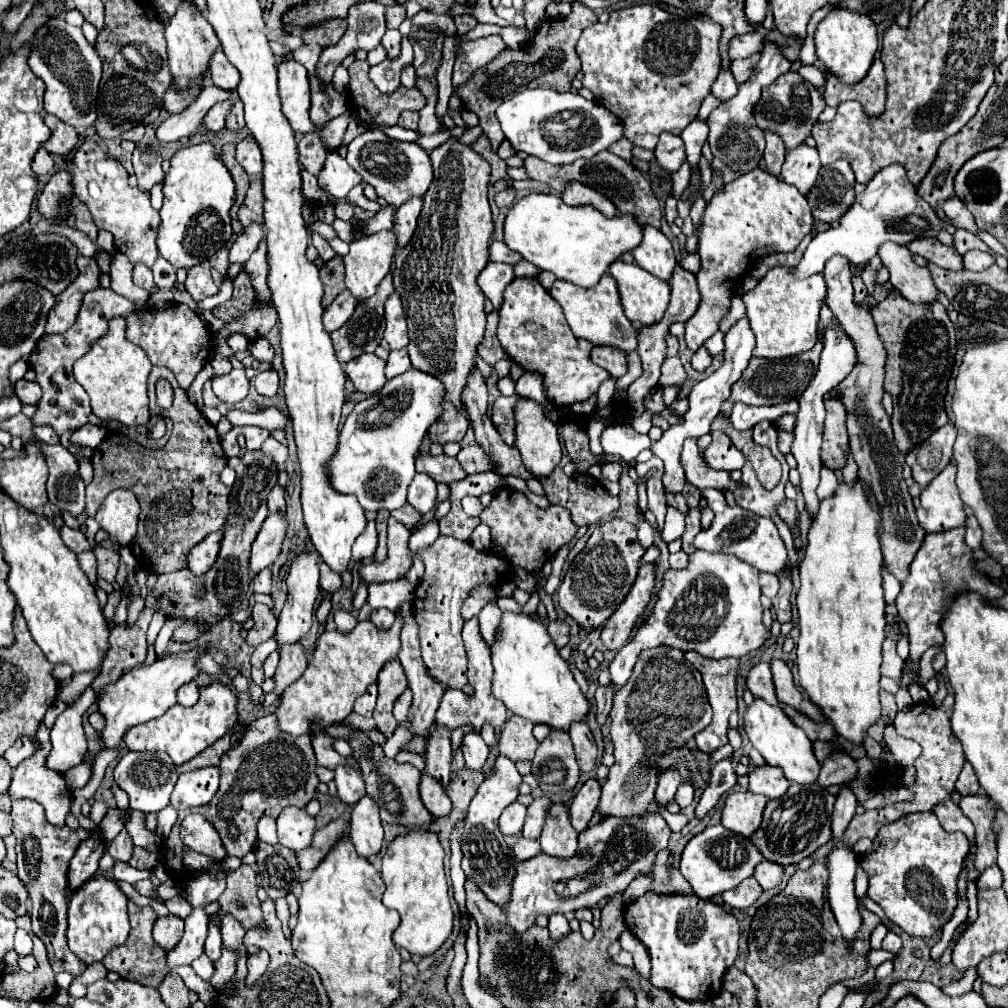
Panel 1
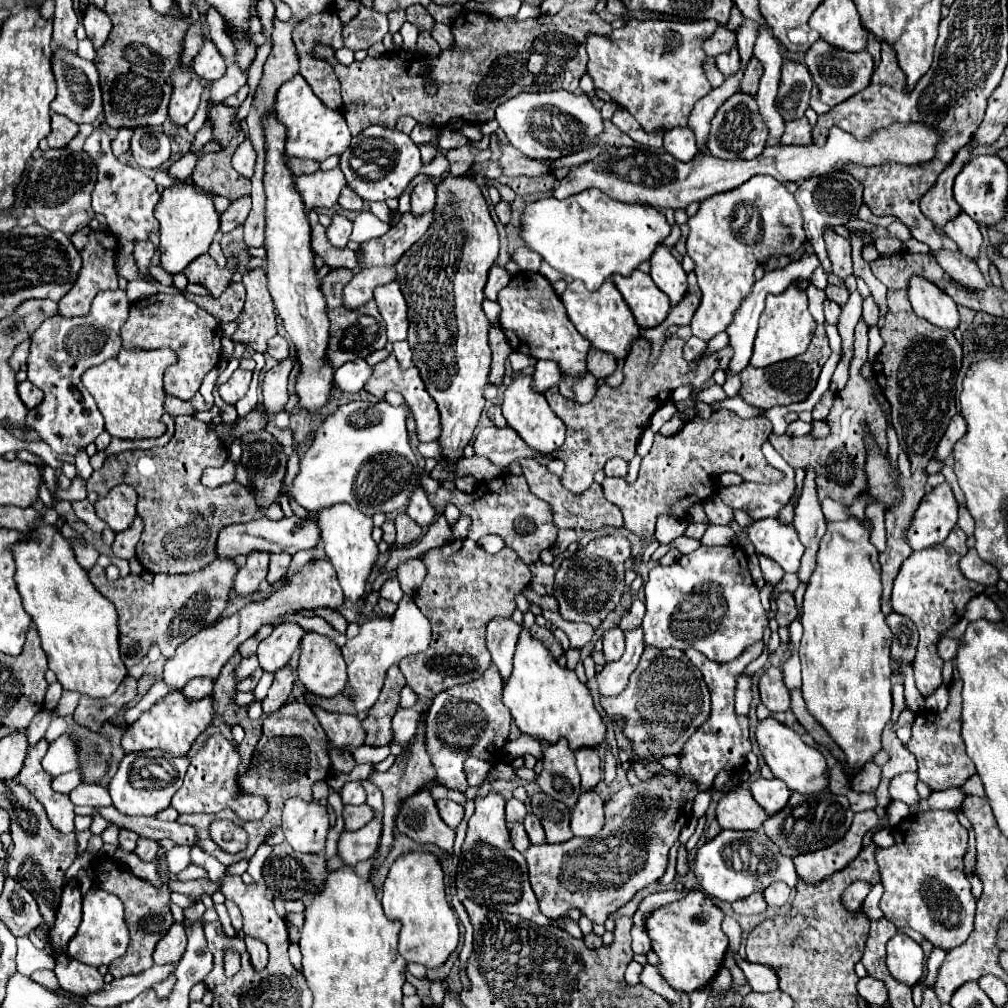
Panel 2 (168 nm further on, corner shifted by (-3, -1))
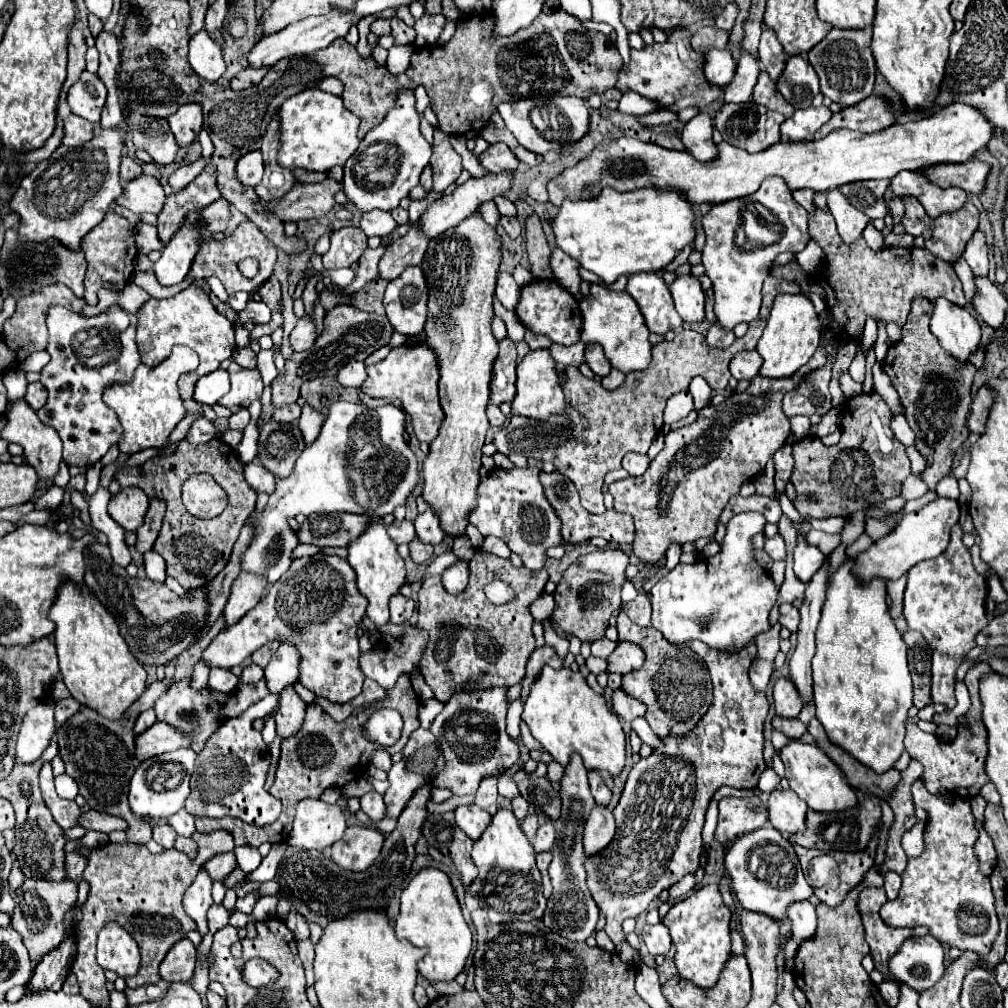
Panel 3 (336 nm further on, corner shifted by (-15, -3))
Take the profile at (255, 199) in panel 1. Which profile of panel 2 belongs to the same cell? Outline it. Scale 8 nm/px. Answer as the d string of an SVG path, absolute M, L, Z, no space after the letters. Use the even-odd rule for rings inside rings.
M241 197L241 199L233 201L227 207L227 211L221 213L221 217L219 217L219 223L221 223L219 233L225 235L225 233L233 231L237 225L243 225L247 215L249 215L249 209L251 209L251 199L249 197Z

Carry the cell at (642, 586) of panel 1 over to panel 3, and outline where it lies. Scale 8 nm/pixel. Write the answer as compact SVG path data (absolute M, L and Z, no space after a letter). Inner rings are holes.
M619 641L617 649L607 659L607 663L609 663L607 671L625 675L629 671L639 669L643 665L643 661L645 661L645 653L643 653L643 649L639 645L627 643L627 641Z

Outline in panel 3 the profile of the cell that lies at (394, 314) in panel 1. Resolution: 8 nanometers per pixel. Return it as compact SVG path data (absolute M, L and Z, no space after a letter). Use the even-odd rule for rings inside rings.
M407 267L397 279L389 281L383 299L387 319L405 337L417 337L427 319L427 285L419 267Z

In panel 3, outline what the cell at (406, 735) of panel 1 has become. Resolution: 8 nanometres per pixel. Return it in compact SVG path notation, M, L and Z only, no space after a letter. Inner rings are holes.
M377 749L377 751L373 751L373 755L369 757L369 761L371 761L373 767L383 769L383 771L389 771L391 765L393 765L393 761L391 761L391 753L387 753L385 749Z

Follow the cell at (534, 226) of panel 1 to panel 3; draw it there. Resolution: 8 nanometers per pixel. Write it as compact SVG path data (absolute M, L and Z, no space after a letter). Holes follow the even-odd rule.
M607 187L595 199L565 199L559 207L559 213L551 221L551 229L559 249L563 249L569 257L579 261L581 267L599 275L605 285L613 285L621 275L633 275L639 271L657 273L659 269L669 265L685 245L693 243L693 217L695 209L687 205L687 201L683 201L683 197L679 197L677 193L655 193L653 189L619 193Z

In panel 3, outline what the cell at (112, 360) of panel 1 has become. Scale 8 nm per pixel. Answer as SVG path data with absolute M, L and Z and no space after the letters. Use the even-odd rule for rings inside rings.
M175 345L173 353L163 363L155 367L147 367L141 363L129 383L113 383L105 387L103 401L117 413L123 425L123 435L119 439L119 449L123 453L137 453L149 447L163 447L167 443L169 433L185 417L183 401L177 391L177 379L185 371L193 371L197 365L199 357L193 349L187 349L185 345Z

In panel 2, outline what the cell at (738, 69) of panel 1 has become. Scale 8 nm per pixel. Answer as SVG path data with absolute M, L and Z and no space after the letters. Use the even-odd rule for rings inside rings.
M753 57L751 63L745 69L745 75L743 75L743 81L741 81L741 91L747 93L747 95L757 95L759 75L761 75L761 63Z

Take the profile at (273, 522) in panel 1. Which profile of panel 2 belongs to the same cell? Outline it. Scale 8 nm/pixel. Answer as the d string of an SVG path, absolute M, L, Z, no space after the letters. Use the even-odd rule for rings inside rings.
M251 553L245 559L245 565L237 571L233 579L233 591L239 597L247 597L259 591L259 583L267 577L269 555L267 553Z

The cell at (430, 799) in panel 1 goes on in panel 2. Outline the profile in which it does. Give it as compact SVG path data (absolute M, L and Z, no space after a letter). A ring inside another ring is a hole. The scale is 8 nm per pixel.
M441 799L441 801L437 801L437 809L439 809L443 821L445 821L449 827L453 827L453 829L463 821L465 809L463 809L459 803L455 803L455 801Z

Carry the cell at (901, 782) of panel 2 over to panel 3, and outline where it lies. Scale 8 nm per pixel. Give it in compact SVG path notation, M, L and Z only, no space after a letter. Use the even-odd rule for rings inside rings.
M917 779L911 785L911 795L915 805L925 809L929 819L925 825L925 851L917 857L911 859L905 873L901 875L901 889L895 901L887 901L881 907L881 919L891 925L891 927L927 927L929 933L945 945L953 945L961 951L975 951L975 953L989 953L991 941L995 939L995 933L999 933L999 923L997 923L997 913L993 905L993 893L991 893L991 883L989 877L981 875L977 867L977 859L973 855L973 845L979 837L975 825L973 825L973 815L971 815L971 805L969 799L957 797L955 803L945 803L941 795L933 795L925 789L925 781Z

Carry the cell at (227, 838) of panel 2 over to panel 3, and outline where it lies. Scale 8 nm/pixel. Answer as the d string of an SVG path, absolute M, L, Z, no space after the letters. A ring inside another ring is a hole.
M213 831L213 833L207 833L207 835L193 833L191 839L197 843L197 855L193 859L187 853L177 851L177 849L171 849L171 851L163 851L159 855L153 855L153 853L147 851L145 845L133 845L133 843L125 843L125 845L107 843L107 845L95 847L95 849L87 849L87 847L77 849L83 855L89 857L89 865L87 865L87 869L83 873L83 879L87 879L89 885L91 885L89 897L87 897L85 905L81 907L83 917L77 923L79 941L77 941L77 959L73 963L73 973L77 975L77 983L81 987L81 995L83 997L91 999L91 969L89 969L91 967L91 937L97 937L97 927L103 927L111 919L119 921L119 925L123 925L135 937L135 941L137 941L137 945L141 949L141 967L139 967L139 973L133 975L133 977L127 977L127 987L134 989L141 987L141 985L157 983L161 979L159 965L161 965L165 953L179 939L183 939L189 931L195 929L195 921L191 921L191 917L183 911L183 905L181 905L183 893L187 891L187 887L191 885L191 881L195 881L195 875L199 873L203 863L211 859L211 855L223 853L223 851L233 851L235 849L233 835L229 831Z

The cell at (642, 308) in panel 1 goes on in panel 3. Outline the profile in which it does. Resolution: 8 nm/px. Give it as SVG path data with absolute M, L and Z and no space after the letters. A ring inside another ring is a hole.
M657 273L631 275L625 291L637 301L649 331L663 335L683 323L683 319L675 311L667 283Z

